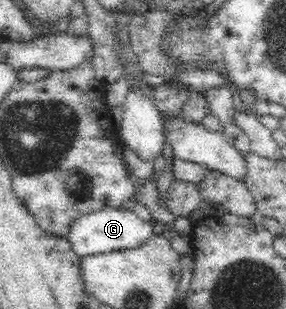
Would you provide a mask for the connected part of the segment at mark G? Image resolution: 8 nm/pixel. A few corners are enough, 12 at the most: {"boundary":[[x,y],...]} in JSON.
{"boundary":[[104,208],[73,221],[80,257],[142,247],[154,221]]}

